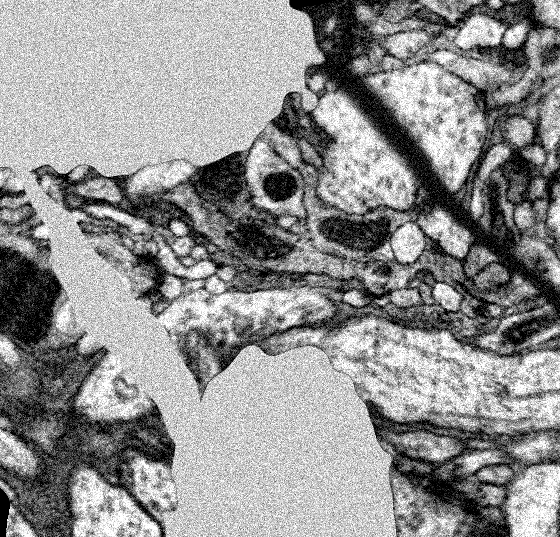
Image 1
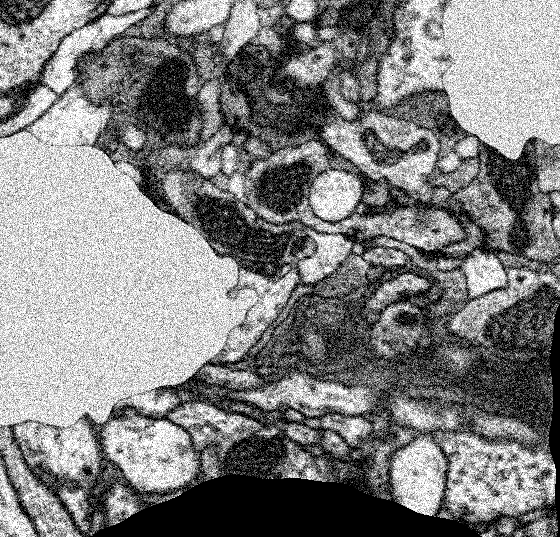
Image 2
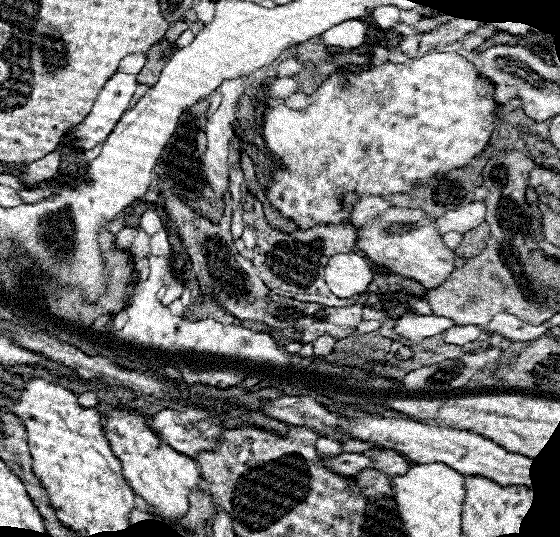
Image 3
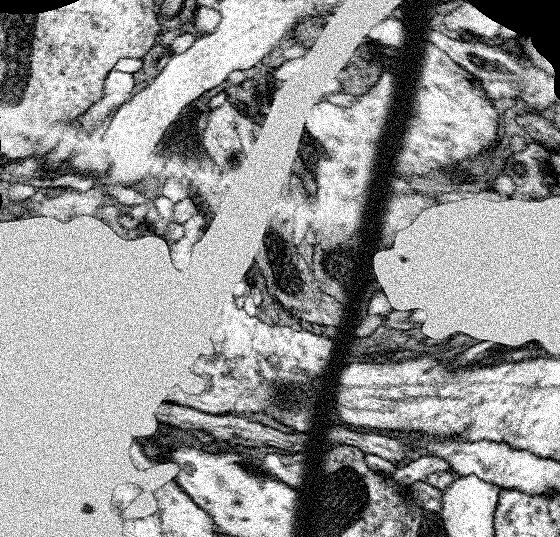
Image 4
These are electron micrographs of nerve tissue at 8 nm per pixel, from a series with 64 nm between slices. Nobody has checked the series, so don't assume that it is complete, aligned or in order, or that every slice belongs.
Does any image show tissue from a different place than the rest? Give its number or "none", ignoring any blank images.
none

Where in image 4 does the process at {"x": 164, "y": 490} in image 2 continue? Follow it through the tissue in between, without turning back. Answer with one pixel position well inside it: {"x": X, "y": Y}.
{"x": 256, "y": 510}

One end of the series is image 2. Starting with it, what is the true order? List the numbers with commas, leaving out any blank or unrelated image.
2, 3, 4, 1

